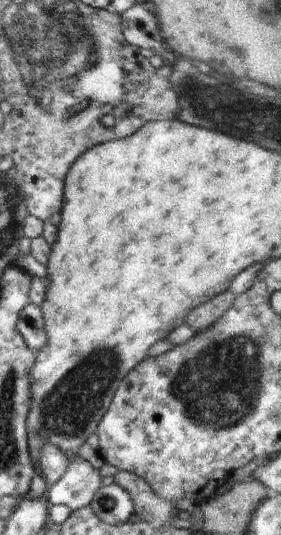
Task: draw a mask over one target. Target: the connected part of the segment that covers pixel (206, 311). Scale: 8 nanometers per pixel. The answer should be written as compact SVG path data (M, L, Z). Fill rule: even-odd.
M222 292L214 296L212 300L208 300L208 304L202 304L188 314L186 326L190 326L195 332L212 326L232 306L234 299L232 292Z

